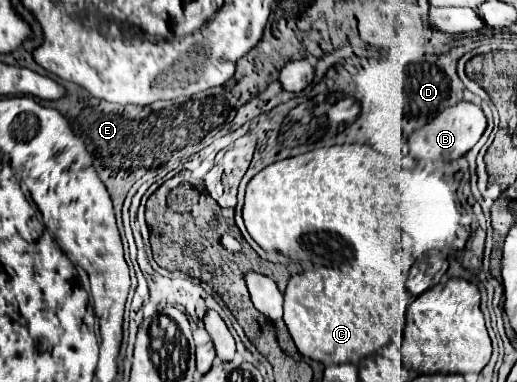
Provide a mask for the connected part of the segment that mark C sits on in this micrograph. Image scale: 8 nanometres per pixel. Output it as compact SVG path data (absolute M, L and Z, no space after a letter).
M320 268L290 278L288 288L284 292L284 324L302 356L322 364L356 364L362 358L376 352L378 348L386 346L394 336L402 332L408 304L410 294L406 290L406 272L386 274L364 268Z

